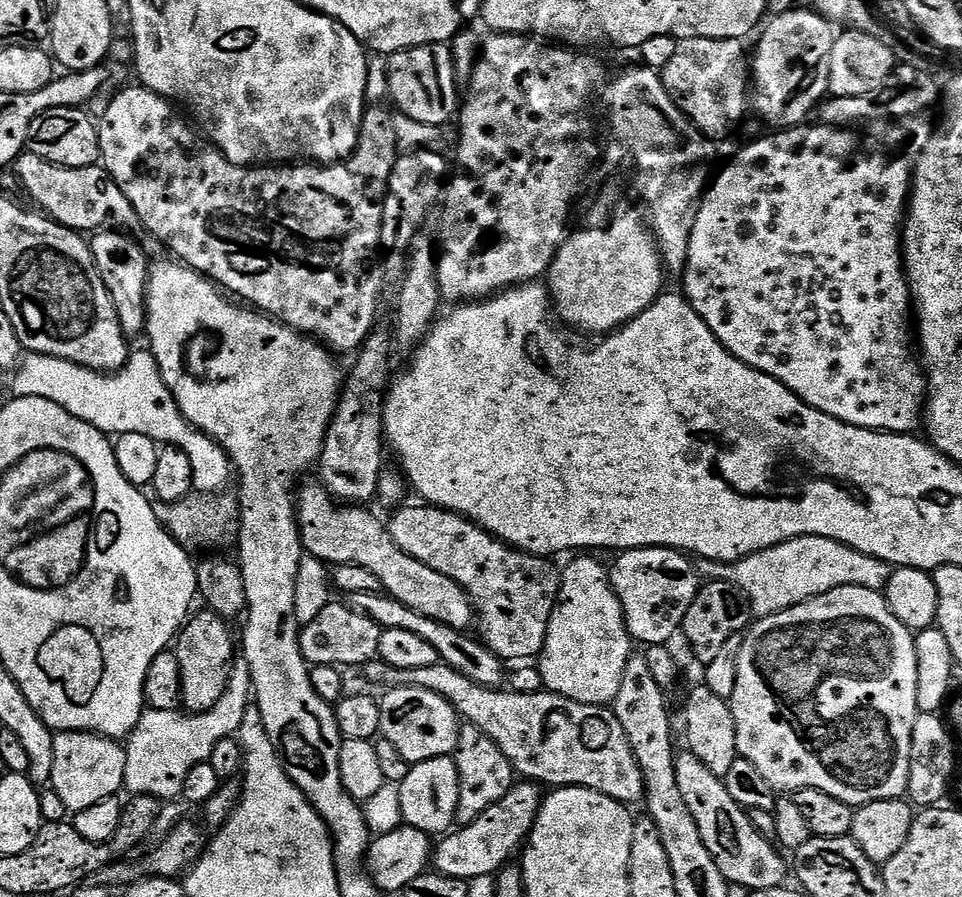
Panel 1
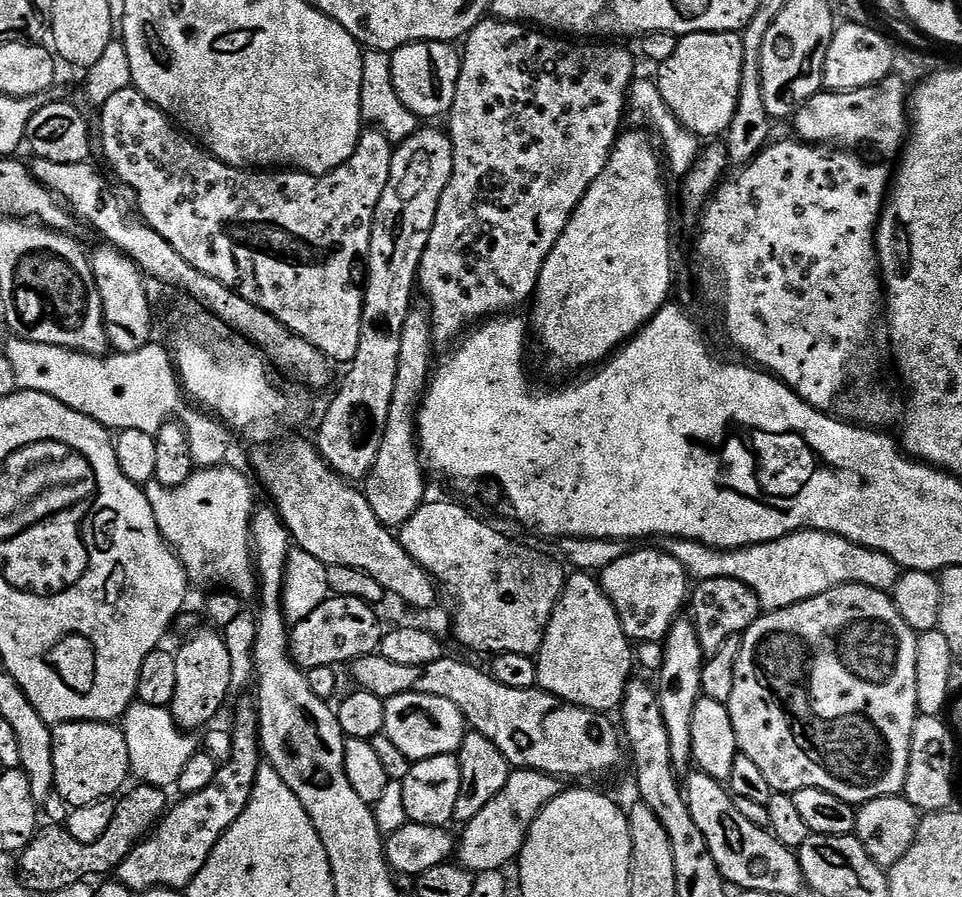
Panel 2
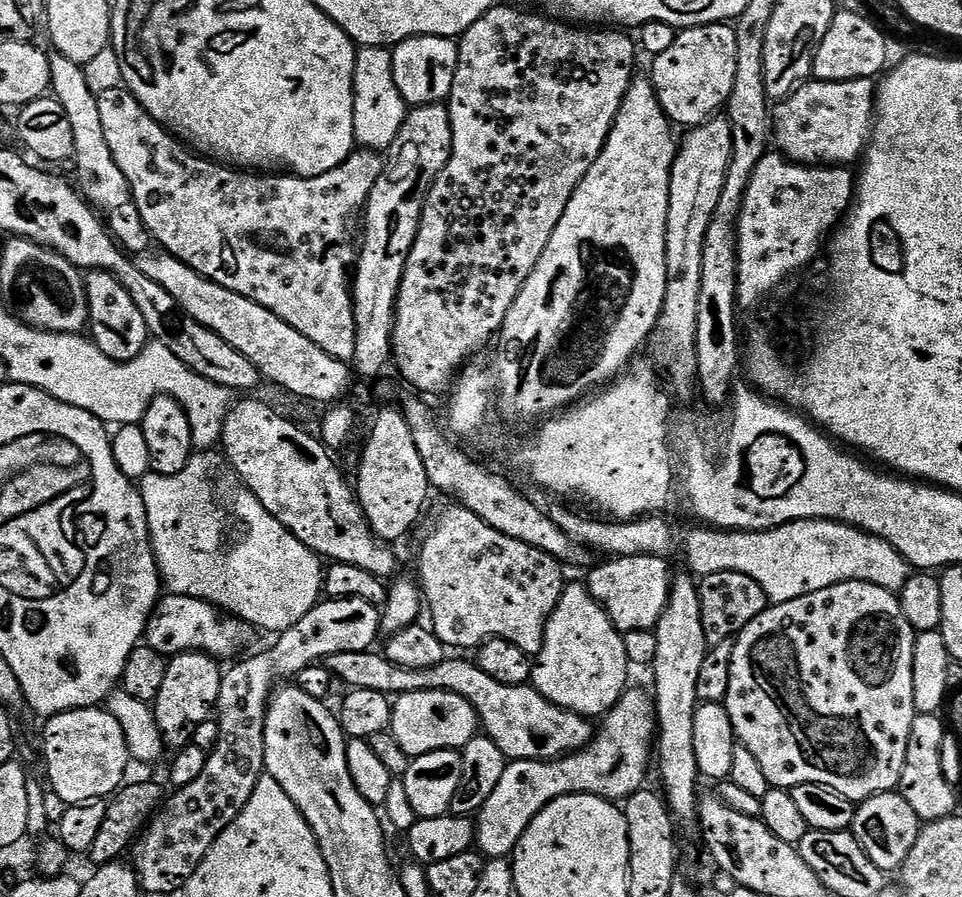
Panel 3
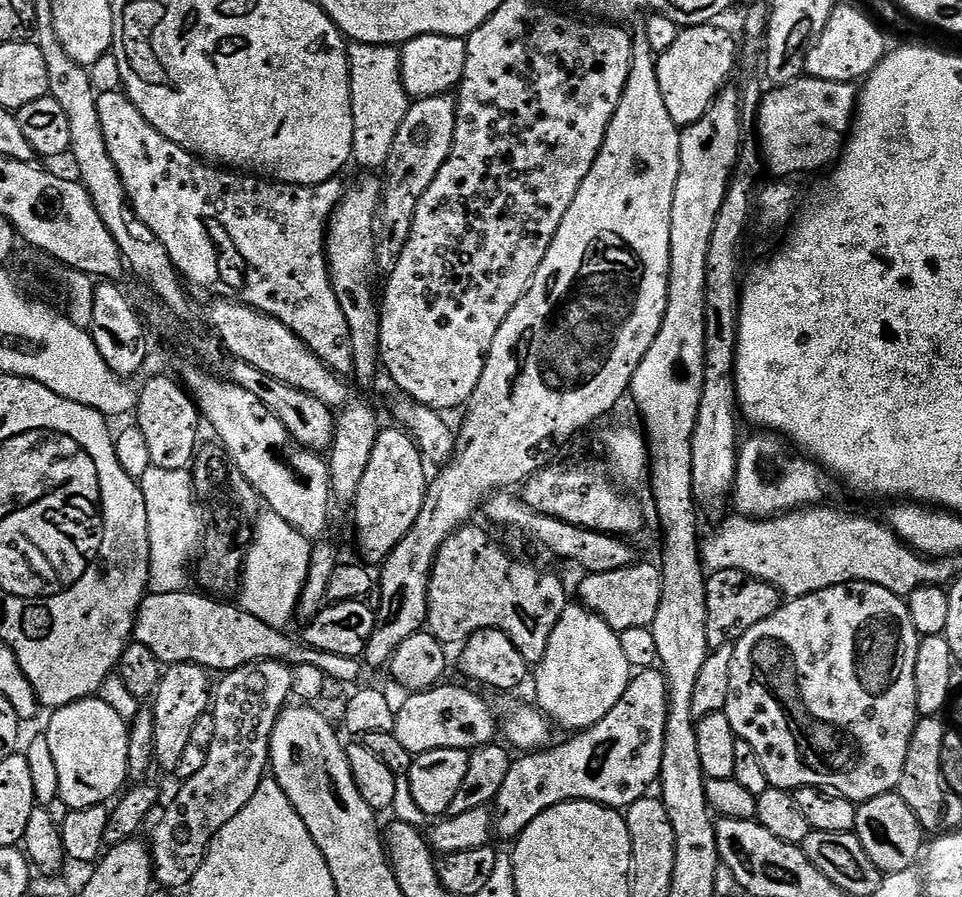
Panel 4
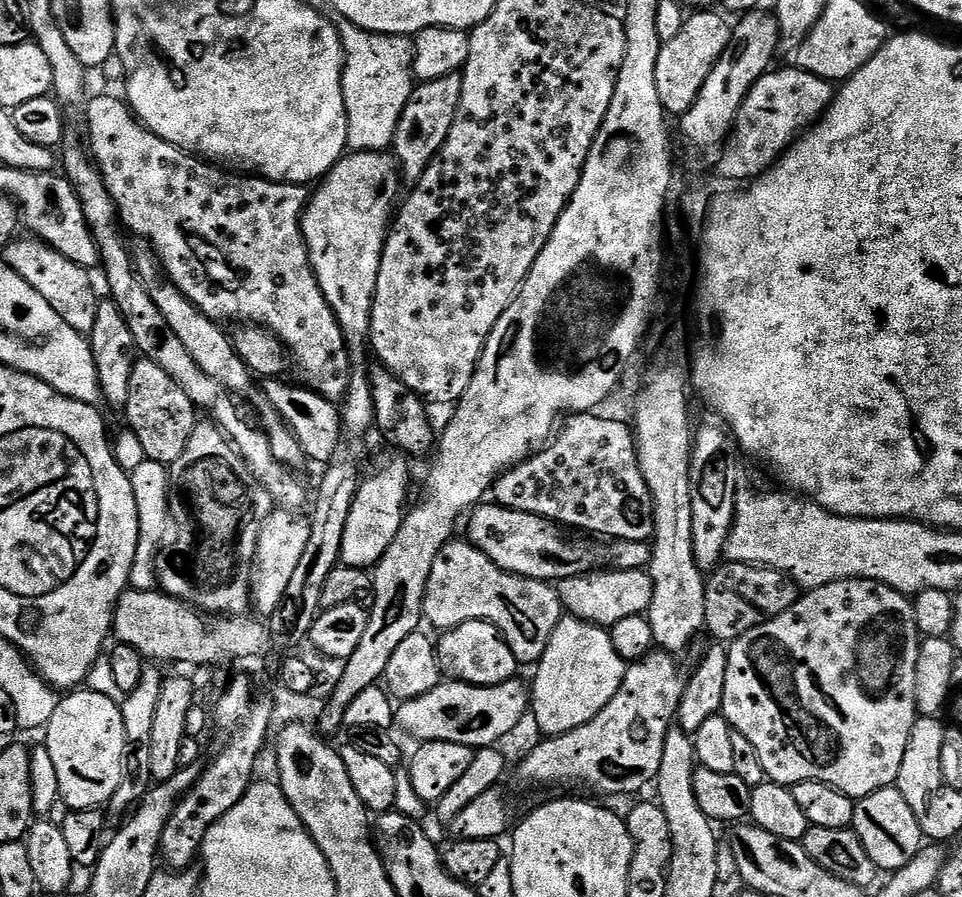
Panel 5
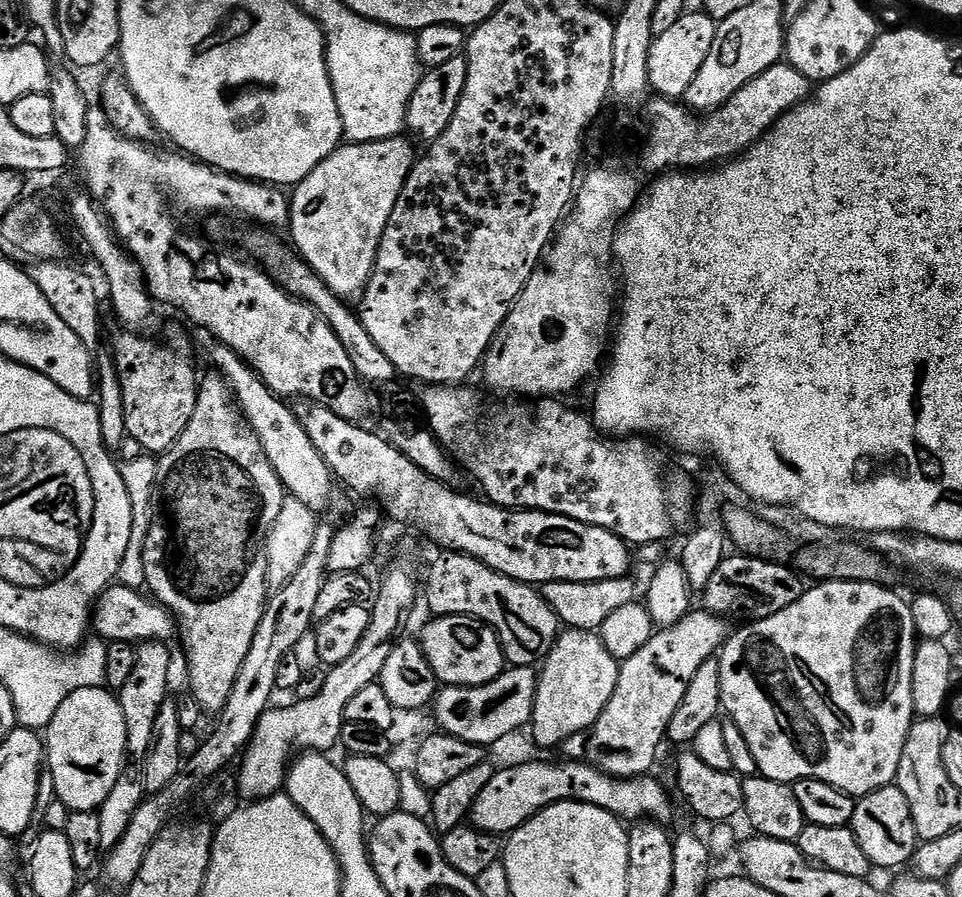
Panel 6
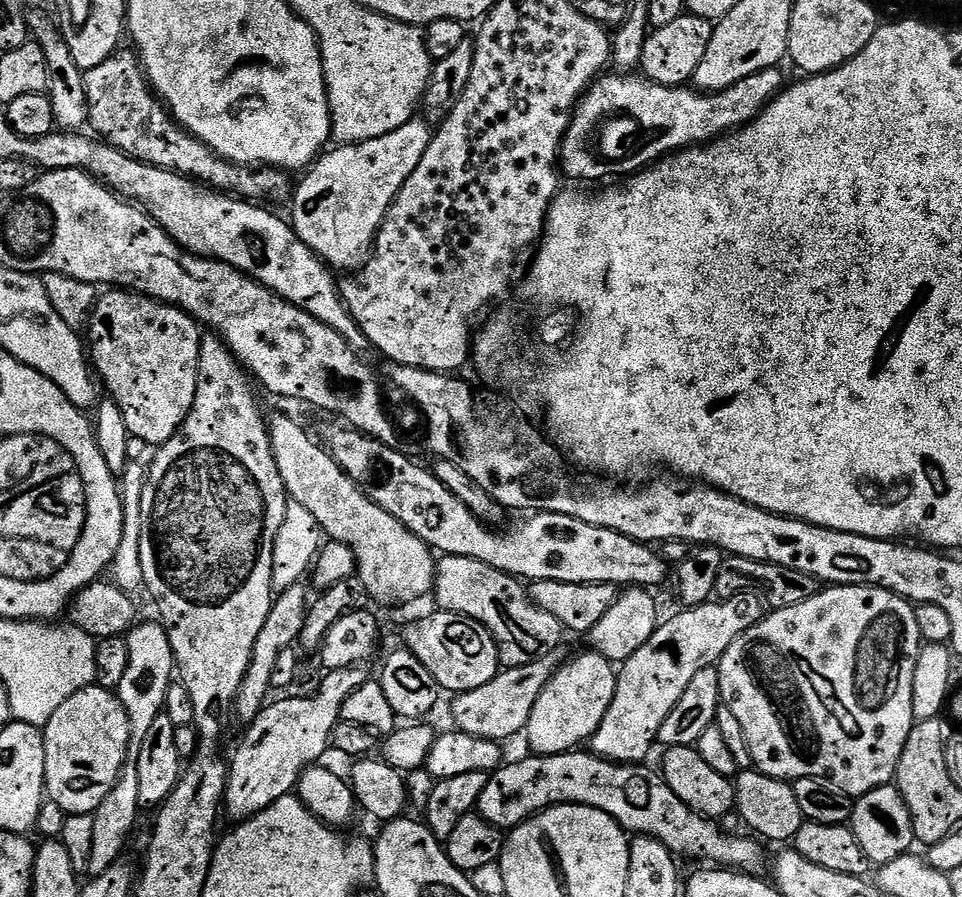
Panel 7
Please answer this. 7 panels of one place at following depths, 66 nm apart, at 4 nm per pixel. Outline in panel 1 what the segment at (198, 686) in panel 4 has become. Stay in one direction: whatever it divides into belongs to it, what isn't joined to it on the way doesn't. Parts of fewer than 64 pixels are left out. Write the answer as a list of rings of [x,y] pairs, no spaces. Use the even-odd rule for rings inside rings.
[[[201,610],[193,615],[181,627],[174,640],[174,651],[178,658],[178,666],[182,670],[183,707],[189,713],[210,710],[222,698],[228,689],[228,679],[232,676],[234,655],[232,656],[232,636],[228,633],[229,625],[220,616]]]

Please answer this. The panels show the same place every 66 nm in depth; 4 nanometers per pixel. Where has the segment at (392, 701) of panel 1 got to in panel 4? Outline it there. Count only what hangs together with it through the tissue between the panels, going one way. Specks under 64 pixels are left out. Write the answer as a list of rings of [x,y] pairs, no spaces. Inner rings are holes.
[[[447,684],[409,695],[409,700],[401,708],[399,705],[394,737],[411,754],[439,748],[471,750],[489,743],[495,737],[492,735],[497,735],[498,720],[495,715],[492,717],[487,702],[466,688],[455,688],[454,685]]]

